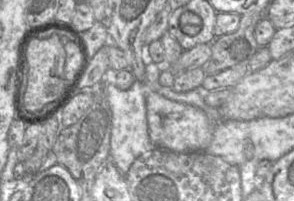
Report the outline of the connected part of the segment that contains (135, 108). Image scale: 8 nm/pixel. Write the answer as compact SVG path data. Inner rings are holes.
M145 44L143 46L143 60L146 64L146 76L143 82L135 80L132 86L127 90L121 90L113 83L106 85L106 97L112 111L109 159L115 164L123 176L125 176L133 162L139 156L155 148L149 136L146 109L146 97L148 92L155 91L170 100L186 103L200 109L203 109L203 106L206 105L201 93L202 88L179 93L171 91L170 87L162 86L158 80L157 63L153 62L149 56L147 46L148 45Z

